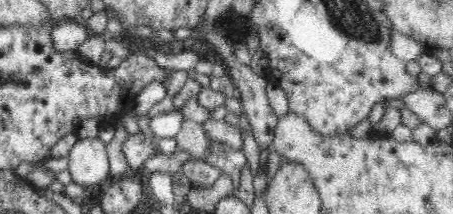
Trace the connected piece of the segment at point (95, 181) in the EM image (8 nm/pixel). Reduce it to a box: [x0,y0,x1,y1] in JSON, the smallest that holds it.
[68,139,111,186]

